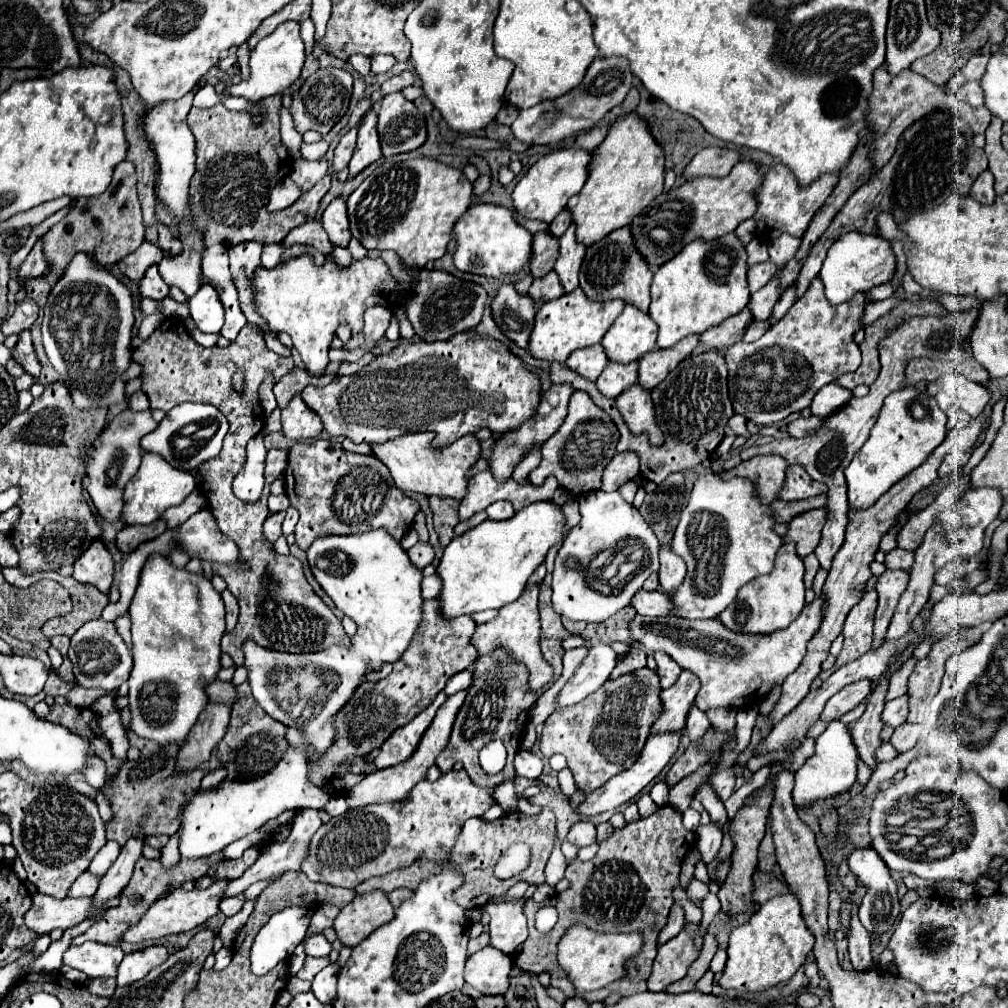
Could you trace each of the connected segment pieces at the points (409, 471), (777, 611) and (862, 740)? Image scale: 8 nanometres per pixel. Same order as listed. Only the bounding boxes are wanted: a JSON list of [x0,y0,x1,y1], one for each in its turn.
[[372,433,480,499],[720,543,804,635],[850,673,888,769]]

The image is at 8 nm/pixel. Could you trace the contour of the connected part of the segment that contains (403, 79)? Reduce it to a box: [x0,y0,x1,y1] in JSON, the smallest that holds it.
[382,71,414,95]

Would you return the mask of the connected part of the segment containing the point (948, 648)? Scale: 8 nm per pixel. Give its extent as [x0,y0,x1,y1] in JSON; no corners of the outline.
[906,623,990,723]

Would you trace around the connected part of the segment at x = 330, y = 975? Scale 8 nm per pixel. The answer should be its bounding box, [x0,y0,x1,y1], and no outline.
[312,963,338,1003]

